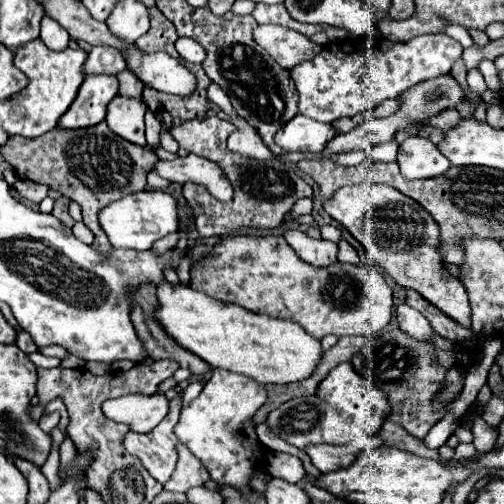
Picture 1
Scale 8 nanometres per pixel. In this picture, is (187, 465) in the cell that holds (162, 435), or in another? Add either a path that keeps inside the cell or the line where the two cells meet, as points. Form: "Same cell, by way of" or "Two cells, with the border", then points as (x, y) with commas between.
Two cells, with the border (163, 486), (173, 477), (173, 474), (175, 473), (176, 465), (178, 462), (177, 444), (179, 442)

